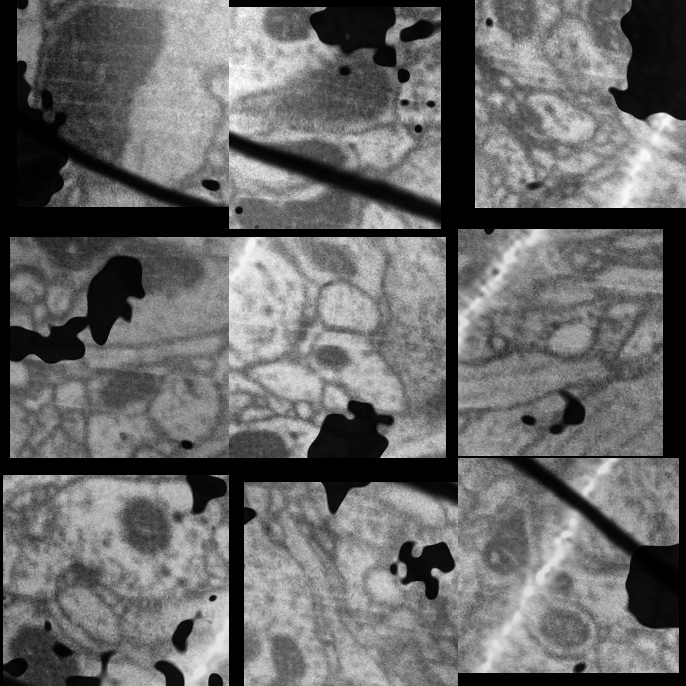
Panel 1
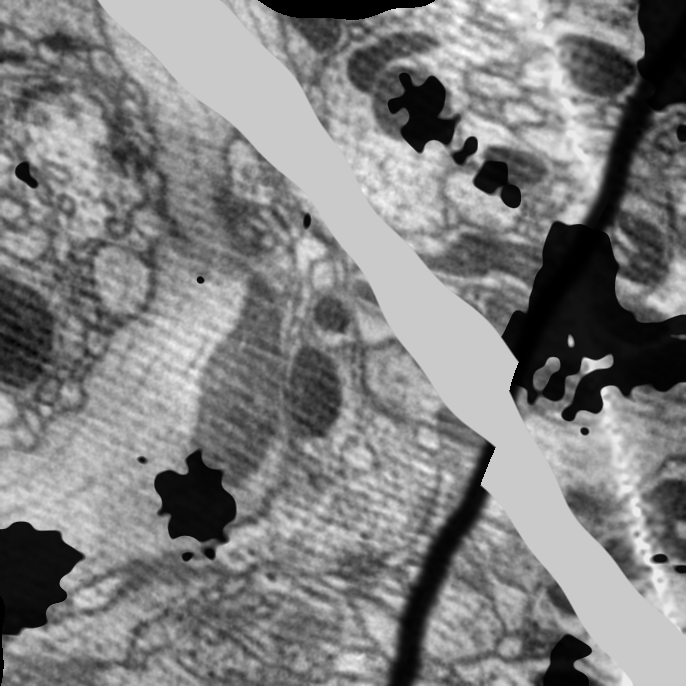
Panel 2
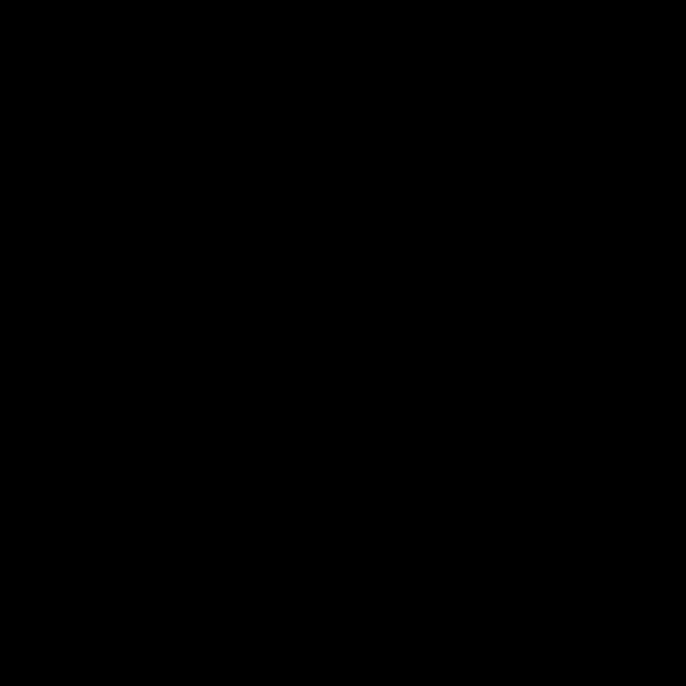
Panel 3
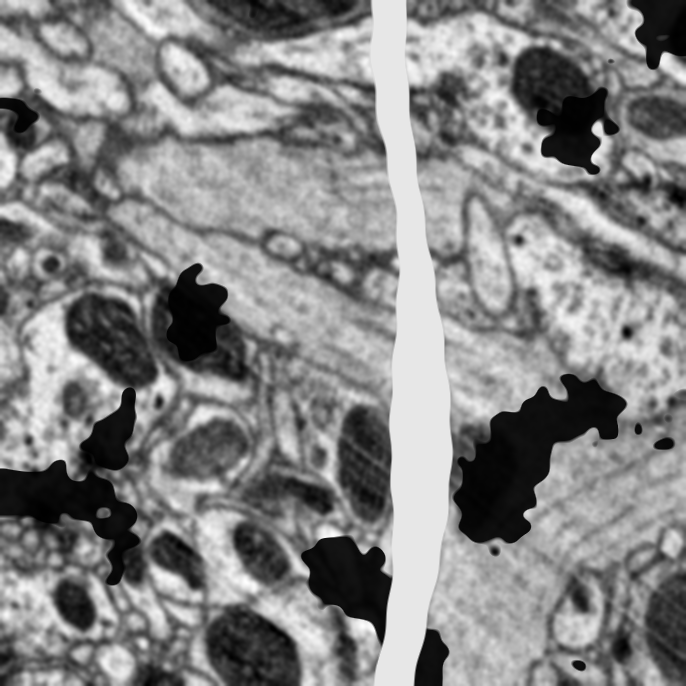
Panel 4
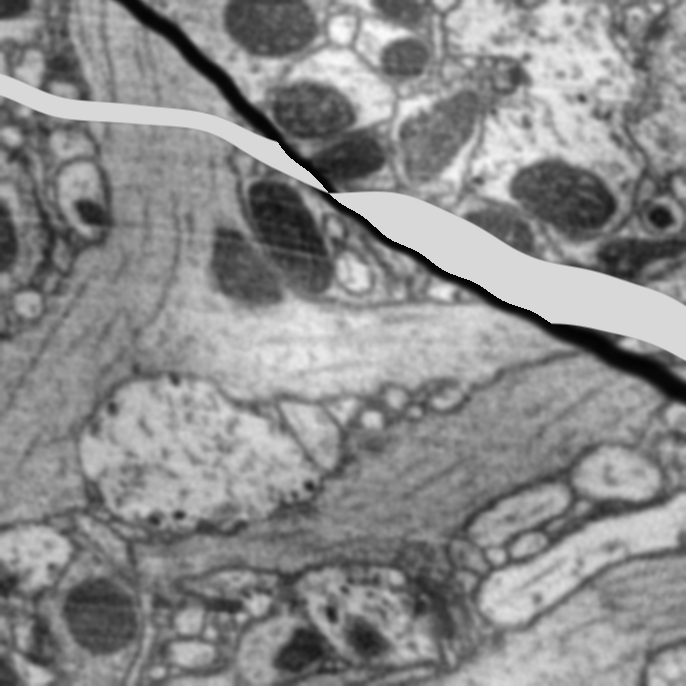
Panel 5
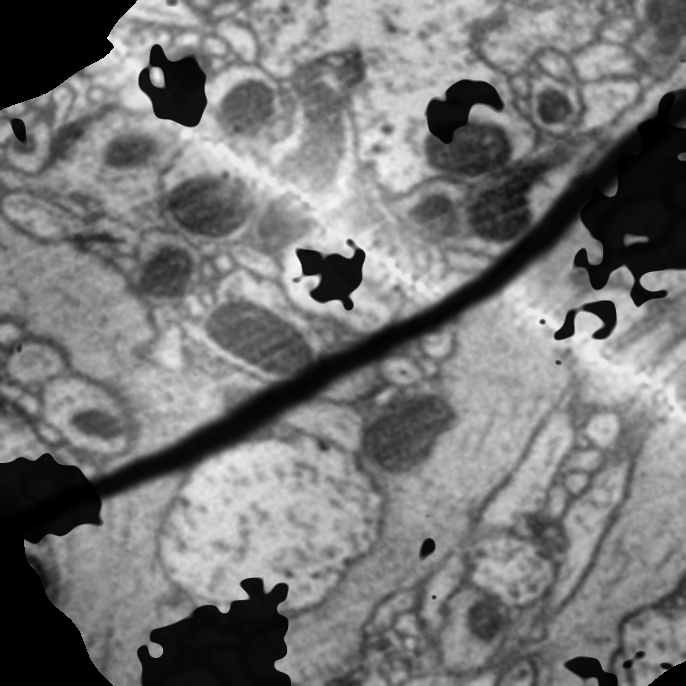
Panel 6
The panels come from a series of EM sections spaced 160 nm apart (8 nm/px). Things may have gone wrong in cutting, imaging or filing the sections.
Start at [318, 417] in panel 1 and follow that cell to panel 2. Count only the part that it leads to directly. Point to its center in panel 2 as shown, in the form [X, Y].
[489, 85]

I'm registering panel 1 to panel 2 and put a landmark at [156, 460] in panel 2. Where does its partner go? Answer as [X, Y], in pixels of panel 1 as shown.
[156, 48]

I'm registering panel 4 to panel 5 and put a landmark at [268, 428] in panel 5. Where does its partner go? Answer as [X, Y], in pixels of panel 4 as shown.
[539, 320]

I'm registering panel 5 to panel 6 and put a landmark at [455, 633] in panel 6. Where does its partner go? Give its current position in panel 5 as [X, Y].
[287, 634]

